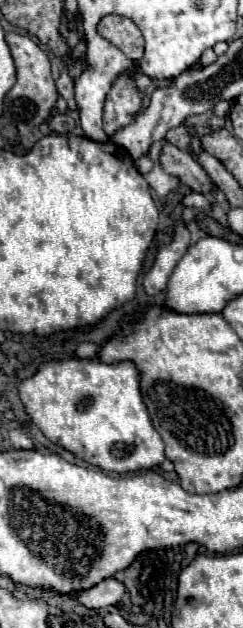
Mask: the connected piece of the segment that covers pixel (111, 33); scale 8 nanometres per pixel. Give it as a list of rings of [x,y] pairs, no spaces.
[[[106,16],[98,24],[98,34],[110,38],[114,46],[118,46],[128,60],[136,62],[144,56],[144,38],[138,26],[124,16]]]

